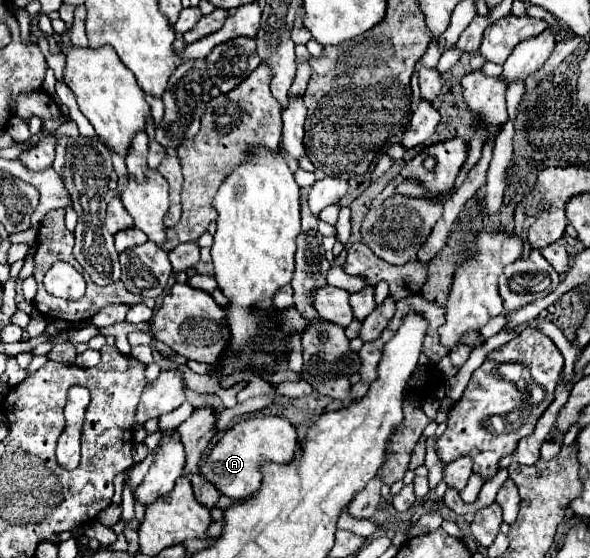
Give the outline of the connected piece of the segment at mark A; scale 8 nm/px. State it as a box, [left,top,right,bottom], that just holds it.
[199,415,299,499]

